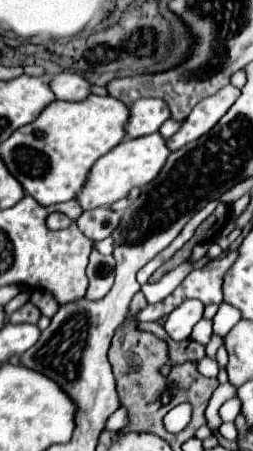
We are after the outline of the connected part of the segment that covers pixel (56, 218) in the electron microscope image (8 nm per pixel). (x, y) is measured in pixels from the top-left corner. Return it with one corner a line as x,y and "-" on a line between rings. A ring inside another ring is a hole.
52,213
47,221
47,227
52,230
59,230
62,227
68,227
73,221
60,213

